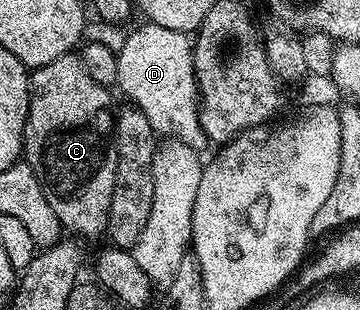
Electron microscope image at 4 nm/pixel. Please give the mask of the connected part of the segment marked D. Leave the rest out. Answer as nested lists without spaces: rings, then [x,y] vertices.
[[[145,22],[119,44],[117,54],[117,88],[131,101],[135,108],[144,111],[145,118],[152,123],[154,131],[161,136],[172,136],[188,143],[193,149],[205,150],[208,138],[202,129],[200,102],[198,99],[198,80],[195,78],[193,40],[189,34],[171,31],[159,24]]]

